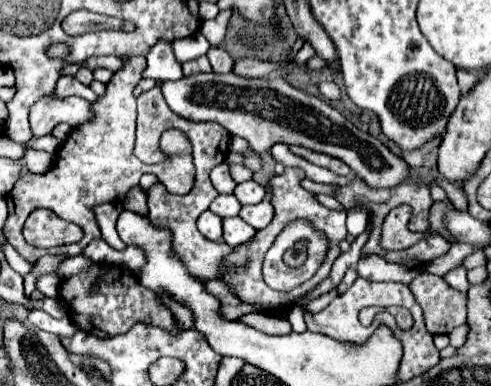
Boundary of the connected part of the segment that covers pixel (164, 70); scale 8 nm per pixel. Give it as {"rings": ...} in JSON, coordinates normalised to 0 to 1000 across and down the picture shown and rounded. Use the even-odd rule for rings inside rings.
{"rings":[[[322,101],[318,117],[305,127],[305,137],[297,142],[297,153],[301,153],[301,174],[293,184],[293,199],[310,199],[318,210],[375,199],[371,174],[354,148],[350,111],[338,101]]]}

